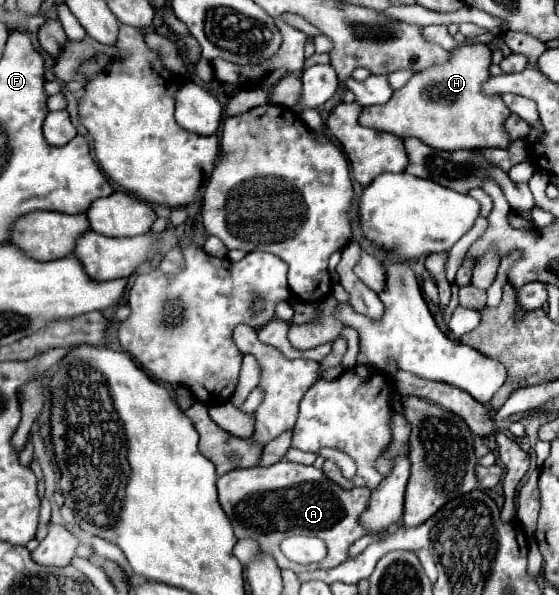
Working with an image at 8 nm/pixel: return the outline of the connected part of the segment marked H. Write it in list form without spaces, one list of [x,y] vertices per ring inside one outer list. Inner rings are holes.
[[[472,44],[472,46],[462,46],[458,50],[452,50],[452,60],[446,62],[444,66],[432,66],[416,72],[408,80],[408,84],[396,90],[386,104],[364,108],[360,114],[360,124],[374,130],[396,134],[400,138],[418,138],[436,150],[460,150],[460,148],[476,150],[484,146],[508,148],[512,144],[512,138],[508,136],[504,124],[506,118],[510,116],[510,110],[506,108],[502,96],[484,96],[480,92],[482,82],[490,78],[488,72],[490,64],[492,64],[492,52],[488,50],[486,44]]]

